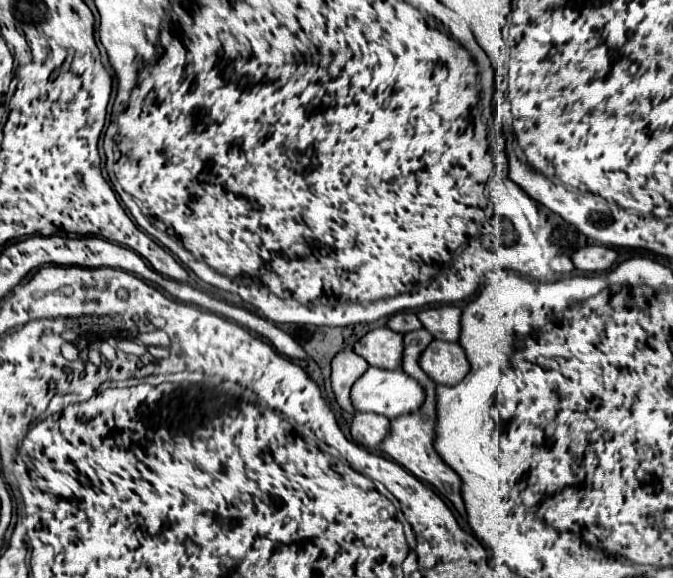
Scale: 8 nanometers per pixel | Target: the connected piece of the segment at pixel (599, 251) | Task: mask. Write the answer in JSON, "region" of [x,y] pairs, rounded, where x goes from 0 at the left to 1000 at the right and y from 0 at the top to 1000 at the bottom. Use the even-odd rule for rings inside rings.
{"region":[[[871,424],[850,438],[850,455],[856,465],[871,472],[903,469],[915,452],[915,434],[903,424]]]}

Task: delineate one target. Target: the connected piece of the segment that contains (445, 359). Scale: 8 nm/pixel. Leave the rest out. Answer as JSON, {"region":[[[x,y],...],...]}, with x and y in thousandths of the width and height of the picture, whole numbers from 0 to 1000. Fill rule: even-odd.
{"region":[[[645,587],[627,611],[627,642],[651,666],[678,666],[692,652],[698,631],[681,593]]]}

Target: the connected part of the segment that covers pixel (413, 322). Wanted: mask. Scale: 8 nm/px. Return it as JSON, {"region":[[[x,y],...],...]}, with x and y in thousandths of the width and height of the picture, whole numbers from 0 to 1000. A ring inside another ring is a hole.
{"region":[[[588,542],[585,548],[577,552],[577,569],[588,573],[588,576],[609,576],[618,569],[627,569],[627,559],[621,555],[621,548],[615,542]]]}

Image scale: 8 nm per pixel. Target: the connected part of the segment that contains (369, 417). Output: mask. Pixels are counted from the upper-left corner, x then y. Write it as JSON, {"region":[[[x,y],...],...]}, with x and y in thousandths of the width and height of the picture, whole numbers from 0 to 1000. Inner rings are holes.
{"region":[[[526,715],[526,725],[520,728],[520,753],[523,753],[526,766],[556,777],[574,756],[577,739],[579,739],[579,728],[568,718]]]}

